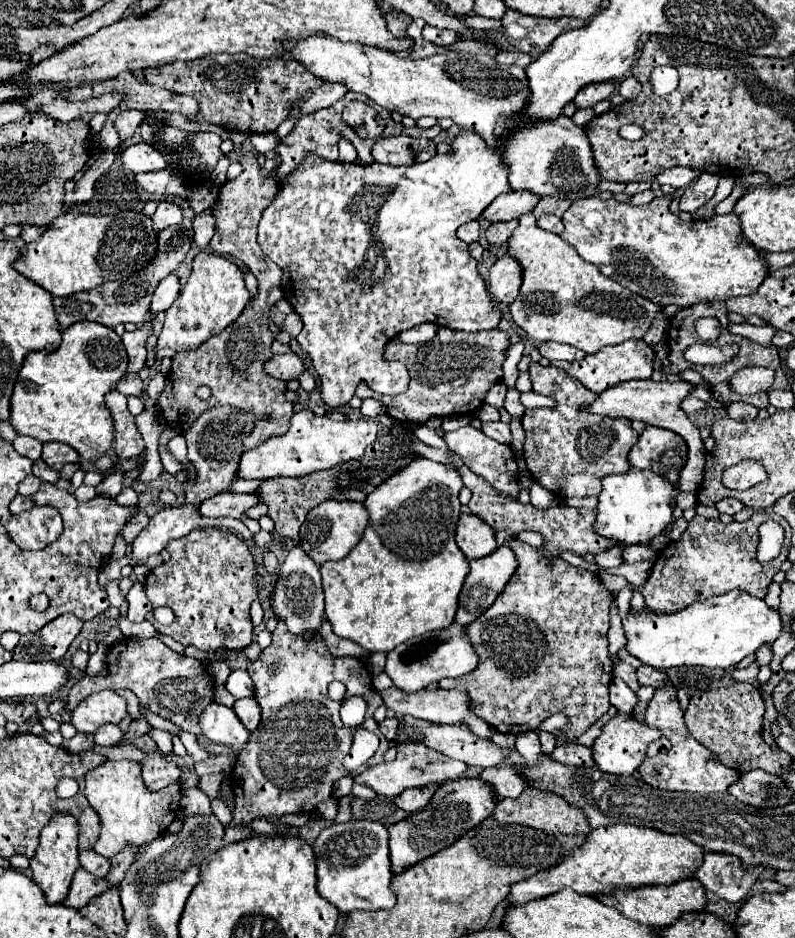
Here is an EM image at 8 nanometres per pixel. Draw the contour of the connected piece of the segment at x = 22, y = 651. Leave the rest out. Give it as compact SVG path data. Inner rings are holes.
M61 615L59 619L47 623L47 627L23 635L19 645L13 649L13 659L59 661L67 653L81 627L83 621L79 621L75 615Z

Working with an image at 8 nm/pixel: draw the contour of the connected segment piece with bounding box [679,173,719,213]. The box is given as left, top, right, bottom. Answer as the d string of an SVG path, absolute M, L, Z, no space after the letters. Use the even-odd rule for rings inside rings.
M701 173L699 179L697 179L695 183L691 183L691 185L685 189L685 193L681 195L679 209L681 209L681 211L695 213L701 205L705 205L705 203L715 195L717 181L719 181L717 175L713 175L713 173Z

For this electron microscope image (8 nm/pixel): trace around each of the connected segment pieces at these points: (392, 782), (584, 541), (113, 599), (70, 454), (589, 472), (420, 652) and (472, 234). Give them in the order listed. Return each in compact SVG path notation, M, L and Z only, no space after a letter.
M401 743L401 745L397 745L397 757L391 763L367 767L361 775L355 777L355 783L371 787L379 795L395 797L403 789L409 789L409 787L423 787L423 785L431 785L431 783L443 785L447 781L459 779L465 771L467 771L467 765L463 765L455 759L447 759L447 755L443 755L441 751L431 751L425 743Z
M461 465L459 471L461 471L465 487L469 487L473 493L471 501L469 501L471 513L495 529L499 545L505 545L507 539L515 539L517 533L521 533L521 531L537 531L545 539L541 549L545 553L545 559L549 559L549 561L553 561L555 557L561 557L563 551L571 551L581 557L585 553L597 555L597 553L603 553L603 551L609 551L611 547L615 547L615 541L595 535L595 527L593 527L595 509L575 509L575 507L567 507L567 505L553 505L549 509L537 509L531 503L519 503L517 499L507 499L507 495L499 495L499 491L491 491L491 485L485 479L479 479L479 475L475 475L465 465Z
M112 580L105 586L107 598L112 607L120 607L125 601L125 597L121 595L118 587L118 580Z
M53 441L53 443L45 443L43 445L43 457L41 459L45 463L49 463L53 469L61 469L65 463L79 461L79 453L71 445Z
M531 363L529 365L529 379L533 383L535 393L547 395L547 397L555 399L555 403L557 403L551 409L525 411L523 421L521 421L523 429L525 429L525 463L537 483L547 487L555 495L563 495L563 497L599 495L601 479L605 475L627 473L631 469L627 455L629 455L631 447L637 443L639 433L631 427L629 419L611 419L611 417L601 417L601 415L587 411L587 407L591 405L591 401L597 399L597 395L593 391L587 391L587 387L583 387L575 377L567 375L565 371L561 371L553 365L543 367L539 363Z
M453 623L449 629L425 633L395 647L391 653L387 653L385 673L391 677L393 685L399 687L399 691L409 695L425 689L431 683L437 683L443 677L461 677L473 671L475 667L477 667L477 655L469 639L465 637L465 629Z
M475 219L475 221L469 221L469 223L461 225L461 227L457 229L457 237L463 239L465 243L477 241L477 237L479 237L479 221Z

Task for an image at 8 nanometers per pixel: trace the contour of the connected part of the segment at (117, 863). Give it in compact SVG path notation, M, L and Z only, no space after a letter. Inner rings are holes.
M125 847L119 855L109 859L111 861L111 875L107 875L107 883L117 885L123 881L123 875L127 873L129 865L135 861L137 851L139 851L139 847Z

